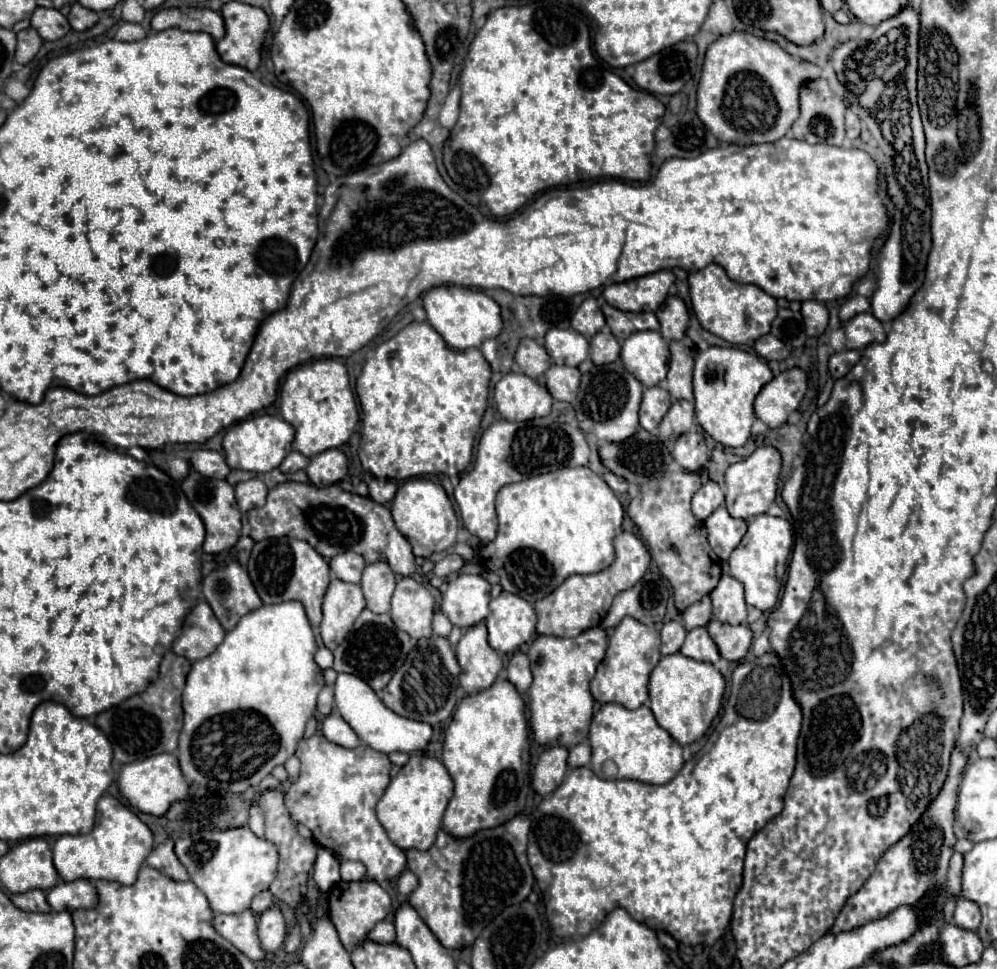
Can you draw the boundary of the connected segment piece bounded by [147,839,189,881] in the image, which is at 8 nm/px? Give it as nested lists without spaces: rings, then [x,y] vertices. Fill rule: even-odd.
[[[165,839],[161,845],[157,845],[149,855],[147,855],[147,863],[153,865],[155,869],[161,869],[165,875],[173,877],[175,881],[187,881],[189,875],[185,871],[185,867],[181,865],[181,861],[175,855],[173,849],[173,839]]]

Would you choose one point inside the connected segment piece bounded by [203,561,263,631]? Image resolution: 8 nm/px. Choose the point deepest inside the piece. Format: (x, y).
(230, 593)

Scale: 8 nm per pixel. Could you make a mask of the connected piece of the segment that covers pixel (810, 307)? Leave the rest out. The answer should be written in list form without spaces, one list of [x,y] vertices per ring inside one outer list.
[[[805,301],[801,305],[801,315],[807,327],[807,335],[809,337],[817,337],[827,329],[827,321],[829,321],[829,313],[827,307],[819,301]]]

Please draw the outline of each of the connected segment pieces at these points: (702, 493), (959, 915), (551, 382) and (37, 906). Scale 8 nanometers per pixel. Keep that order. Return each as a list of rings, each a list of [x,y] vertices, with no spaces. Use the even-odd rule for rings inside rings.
[[[707,481],[695,495],[693,495],[693,501],[691,501],[691,509],[693,509],[693,515],[699,519],[699,521],[705,521],[713,509],[721,507],[725,501],[723,497],[723,489],[715,483],[715,481]]]
[[[957,901],[955,925],[961,929],[967,929],[967,931],[977,931],[981,925],[979,907],[973,905],[973,901]]]
[[[551,365],[545,371],[545,385],[557,401],[573,401],[579,389],[581,373],[577,367]]]
[[[31,889],[27,893],[15,893],[15,895],[9,895],[9,899],[13,901],[15,907],[23,911],[37,911],[37,913],[51,911],[49,903],[45,901],[45,893],[41,889]]]

